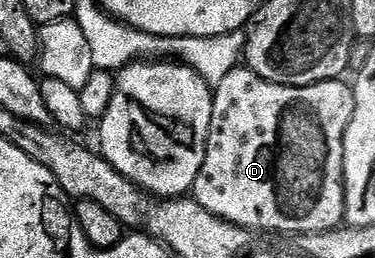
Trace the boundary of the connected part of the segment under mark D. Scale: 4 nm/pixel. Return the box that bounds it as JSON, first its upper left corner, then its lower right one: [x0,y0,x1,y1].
[193,67,355,235]

